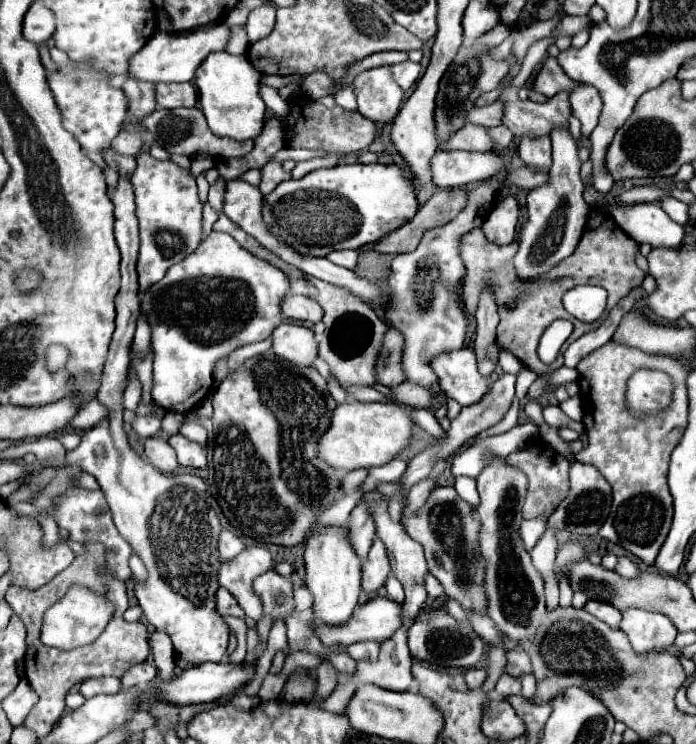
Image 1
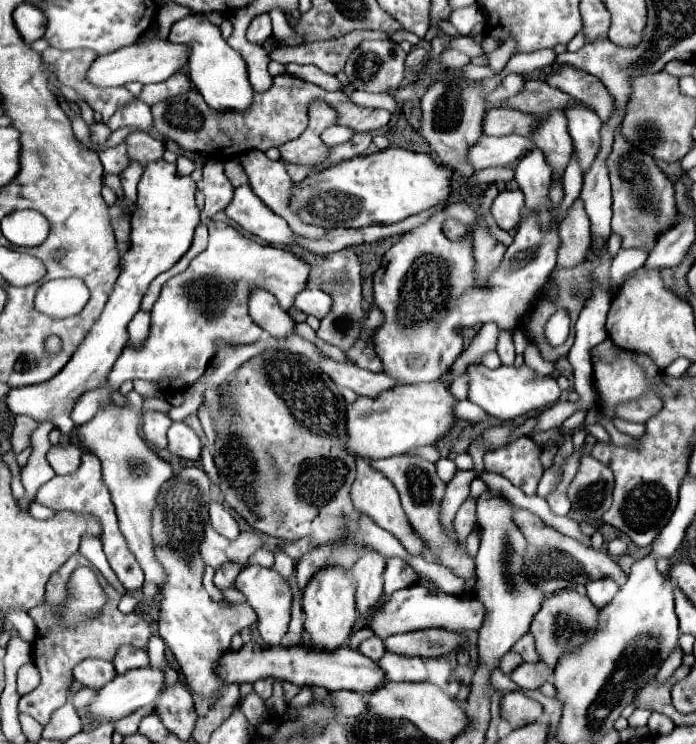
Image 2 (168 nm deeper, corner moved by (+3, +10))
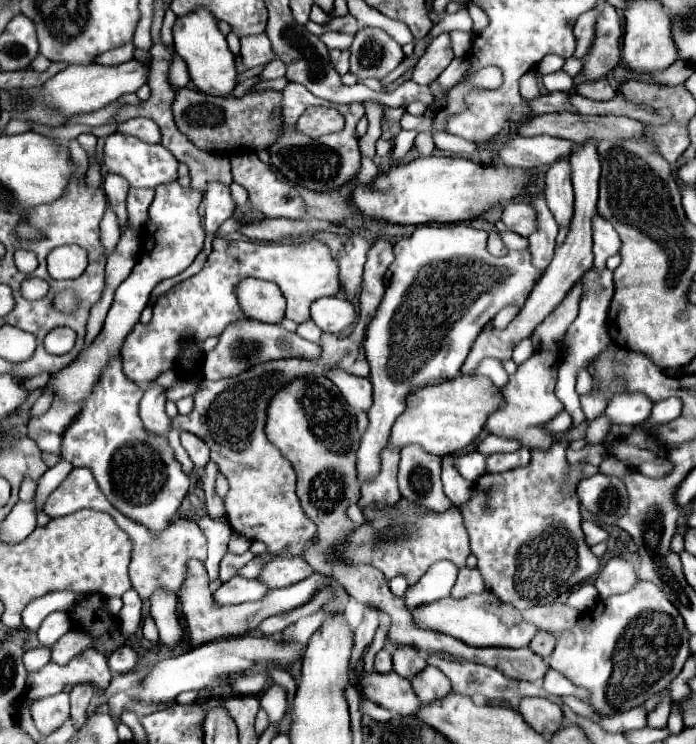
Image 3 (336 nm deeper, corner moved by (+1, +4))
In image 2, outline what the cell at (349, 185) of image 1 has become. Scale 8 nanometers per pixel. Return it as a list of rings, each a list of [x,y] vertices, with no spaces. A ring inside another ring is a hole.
[[[386,148],[370,156],[358,156],[318,172],[294,186],[292,208],[306,224],[322,228],[362,228],[372,224],[396,224],[408,216],[446,202],[452,194],[452,170],[434,162],[430,154],[402,148]]]

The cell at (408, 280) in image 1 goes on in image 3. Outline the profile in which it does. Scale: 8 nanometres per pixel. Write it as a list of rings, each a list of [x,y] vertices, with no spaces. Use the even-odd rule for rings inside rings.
[[[422,224],[410,238],[402,238],[394,246],[394,262],[390,266],[390,280],[384,300],[378,308],[378,318],[368,326],[366,332],[366,358],[370,362],[372,374],[370,382],[374,386],[374,404],[368,410],[370,426],[362,434],[362,444],[358,450],[358,480],[368,480],[380,470],[380,450],[386,446],[390,428],[394,420],[404,412],[406,394],[422,386],[440,384],[452,380],[460,374],[462,362],[470,352],[476,336],[482,328],[506,306],[518,306],[526,302],[530,290],[540,278],[540,270],[534,270],[530,250],[510,250],[506,256],[496,258],[486,250],[484,230],[474,230],[462,224]]]

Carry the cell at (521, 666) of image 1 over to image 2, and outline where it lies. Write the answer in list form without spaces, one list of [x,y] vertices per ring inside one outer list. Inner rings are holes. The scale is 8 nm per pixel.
[[[526,632],[516,644],[514,644],[516,652],[520,652],[520,656],[524,656],[526,662],[536,662],[540,660],[538,652],[536,652],[536,646],[534,646],[534,636],[530,632]]]

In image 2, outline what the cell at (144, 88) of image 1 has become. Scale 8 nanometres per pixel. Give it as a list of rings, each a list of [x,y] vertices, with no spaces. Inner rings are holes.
[[[134,100],[134,102],[126,104],[122,110],[118,108],[116,114],[108,120],[108,126],[110,126],[110,130],[118,130],[118,128],[124,128],[124,126],[134,126],[136,130],[156,134],[150,106],[144,104],[142,100]]]

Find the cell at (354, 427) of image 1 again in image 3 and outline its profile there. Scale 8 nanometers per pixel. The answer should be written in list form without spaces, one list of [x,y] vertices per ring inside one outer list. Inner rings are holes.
[[[456,376],[448,382],[434,384],[410,392],[406,398],[406,410],[396,418],[388,446],[418,444],[430,454],[446,456],[472,444],[486,424],[486,416],[498,408],[500,394],[488,378]]]

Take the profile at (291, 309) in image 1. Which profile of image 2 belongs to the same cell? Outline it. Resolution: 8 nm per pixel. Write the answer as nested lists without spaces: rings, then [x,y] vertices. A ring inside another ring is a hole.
[[[306,288],[304,292],[300,292],[300,296],[296,296],[294,306],[304,314],[312,314],[322,320],[332,310],[332,298],[318,288]]]

